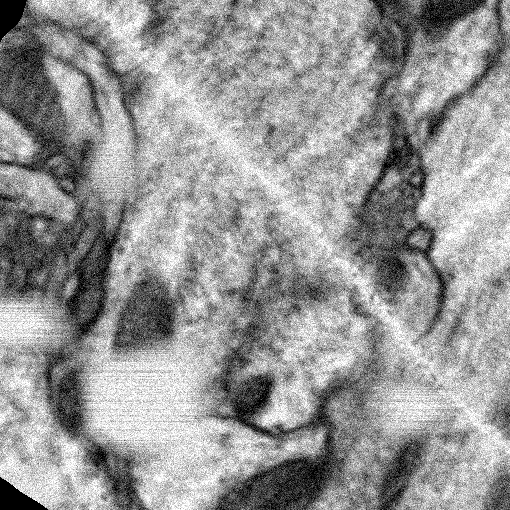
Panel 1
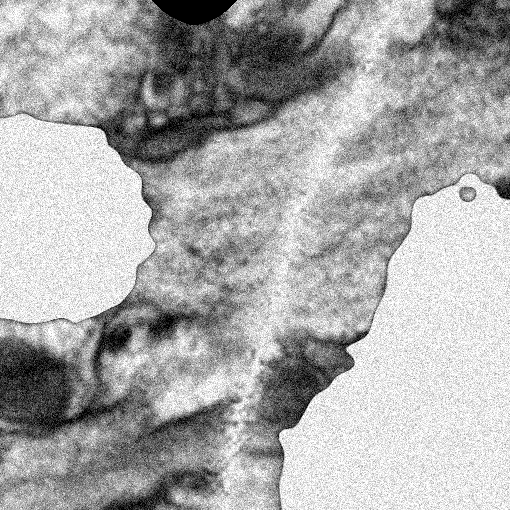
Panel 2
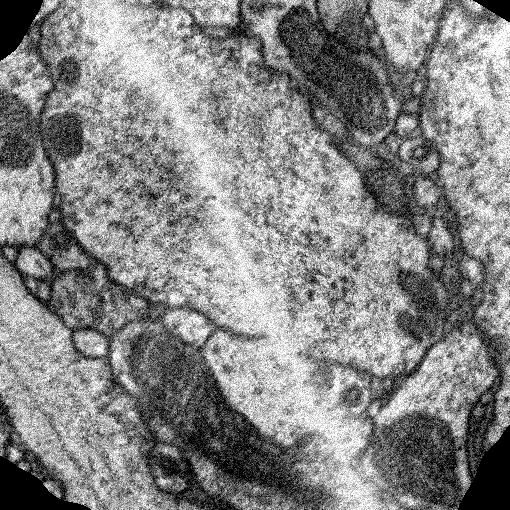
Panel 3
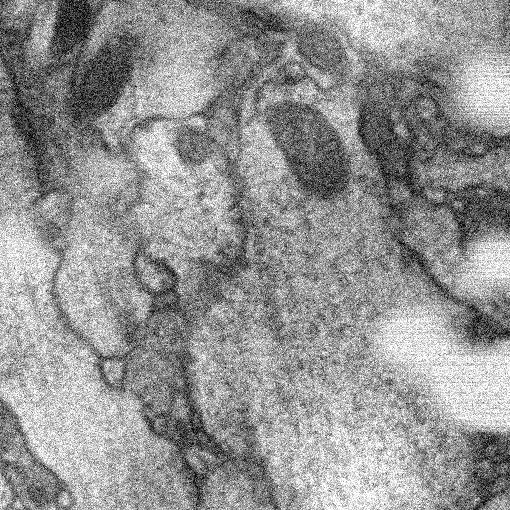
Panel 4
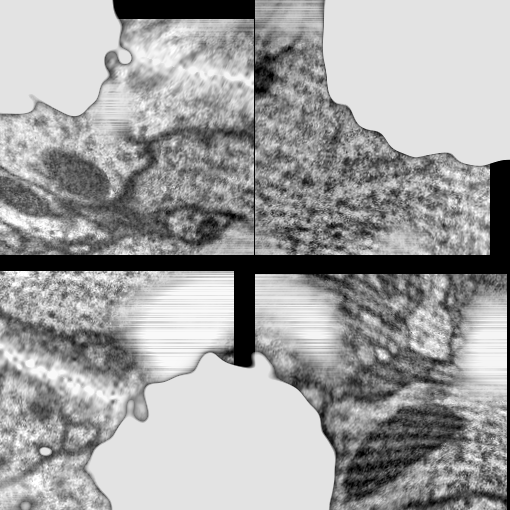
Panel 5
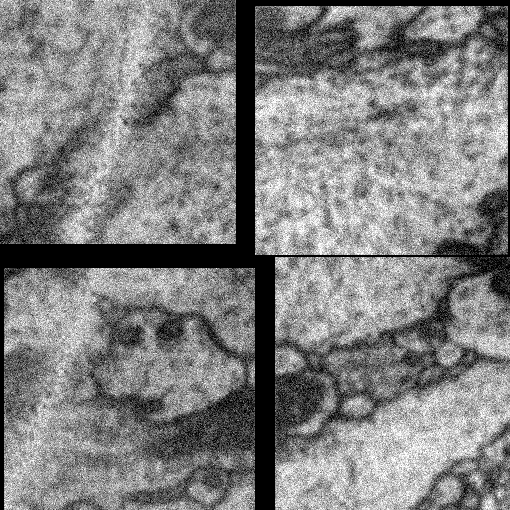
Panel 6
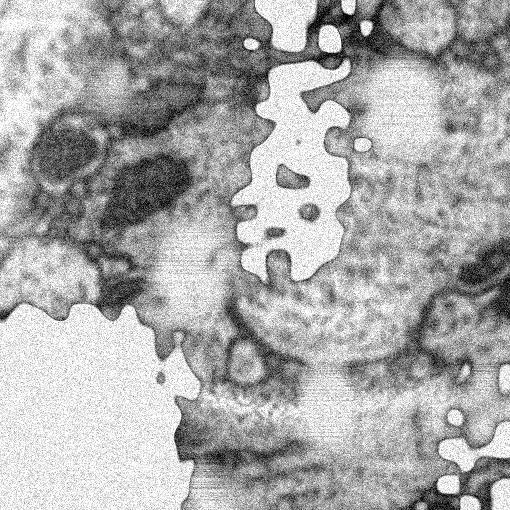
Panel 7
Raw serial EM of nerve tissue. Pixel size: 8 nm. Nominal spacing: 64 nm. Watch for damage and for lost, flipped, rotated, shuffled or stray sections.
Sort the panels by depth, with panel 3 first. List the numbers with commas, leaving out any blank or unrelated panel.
3, 6, 2, 7, 1, 4, 5

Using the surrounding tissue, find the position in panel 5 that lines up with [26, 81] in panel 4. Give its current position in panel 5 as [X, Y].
[60, 236]

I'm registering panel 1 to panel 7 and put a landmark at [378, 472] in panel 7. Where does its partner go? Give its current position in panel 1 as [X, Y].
[494, 237]

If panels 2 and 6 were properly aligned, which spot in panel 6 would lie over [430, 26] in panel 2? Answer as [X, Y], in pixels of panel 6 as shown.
[473, 25]

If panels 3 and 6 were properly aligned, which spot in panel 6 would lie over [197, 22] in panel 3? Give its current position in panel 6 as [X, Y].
[456, 45]

